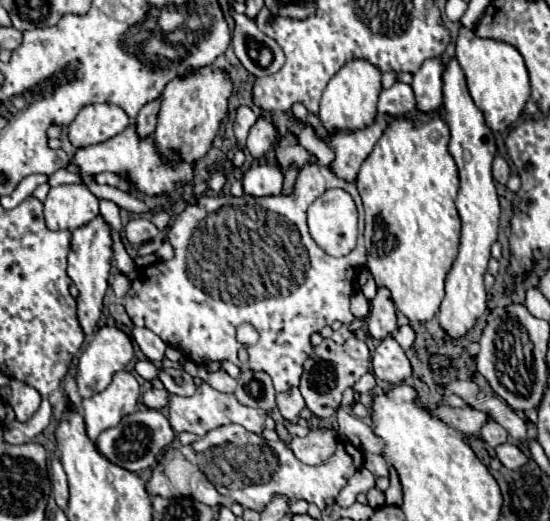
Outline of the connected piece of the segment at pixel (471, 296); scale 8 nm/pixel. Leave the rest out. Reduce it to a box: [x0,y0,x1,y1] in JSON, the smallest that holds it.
[439,60,499,338]

